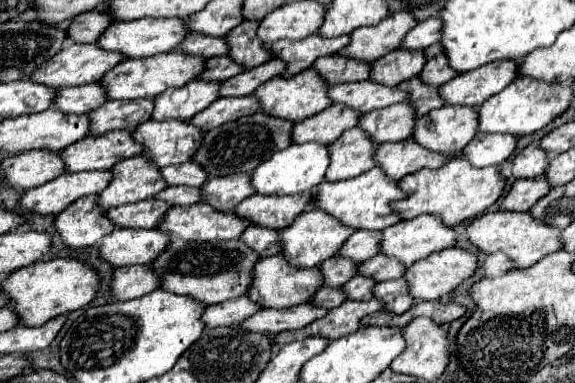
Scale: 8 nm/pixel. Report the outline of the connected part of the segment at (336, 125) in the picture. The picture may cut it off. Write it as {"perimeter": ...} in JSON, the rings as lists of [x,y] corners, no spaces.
{"perimeter":[[[333,104],[327,110],[295,124],[293,128],[293,142],[335,142],[345,130],[355,128],[361,114],[359,110],[343,104]]]}

